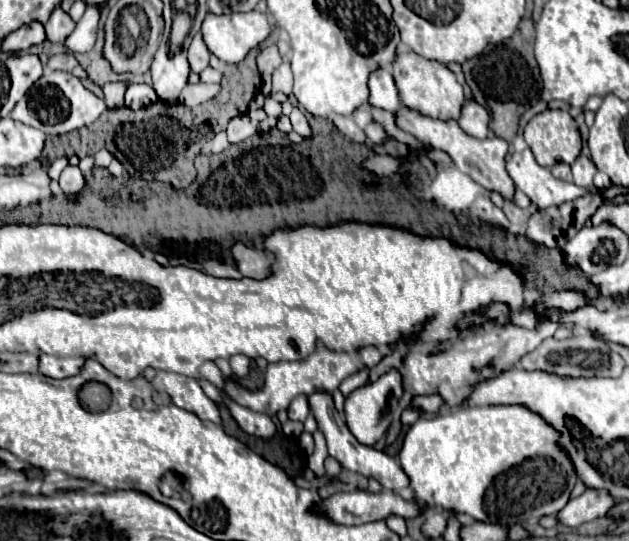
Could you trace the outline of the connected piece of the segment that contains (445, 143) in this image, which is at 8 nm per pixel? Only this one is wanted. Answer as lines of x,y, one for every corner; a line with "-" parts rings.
402,105
400,111
394,113
396,115
396,125
406,131
406,133
412,133
416,139
420,139
422,143
426,145
432,145
434,149
440,149
440,151
446,151
454,165
466,173
468,177
472,177
478,185
482,185
484,189
488,191
498,191
502,197
508,197
512,199
514,195
514,183
510,179
510,175
506,173
504,169
504,157
508,153
508,143
504,139
498,139
498,137
492,137
492,139
476,139
476,137
470,137
468,133
464,133
458,125
458,121
454,119
448,119
448,121
442,121
442,119
432,119
428,115
422,115
420,111
414,111
414,109
408,109

